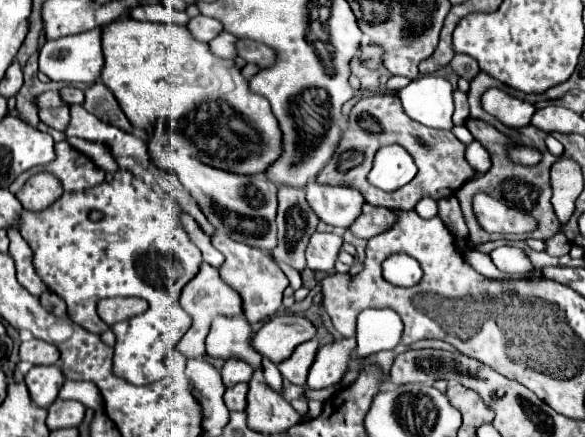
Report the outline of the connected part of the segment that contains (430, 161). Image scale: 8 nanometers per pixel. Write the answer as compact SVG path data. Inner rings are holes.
M377 95L359 101L351 109L349 127L345 129L339 141L337 153L333 153L329 165L325 165L323 171L317 175L317 181L319 185L341 185L341 187L359 189L365 201L371 205L381 205L389 209L413 209L421 197L431 197L431 199L451 197L461 185L473 179L475 171L469 167L463 155L465 155L465 145L451 131L437 131L409 119L397 95ZM393 143L409 151L419 171L417 177L411 183L403 185L399 191L385 193L373 189L373 185L367 183L367 169L369 169L367 165L371 165L373 155L379 147L393 145Z

